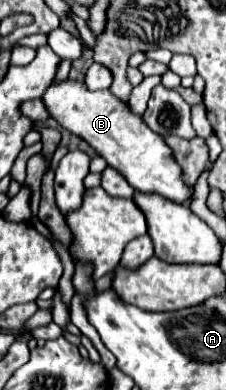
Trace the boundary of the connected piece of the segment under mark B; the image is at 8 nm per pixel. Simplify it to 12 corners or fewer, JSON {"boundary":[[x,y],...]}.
{"boundary":[[111,90],[41,100],[135,190],[191,200],[165,140]]}

